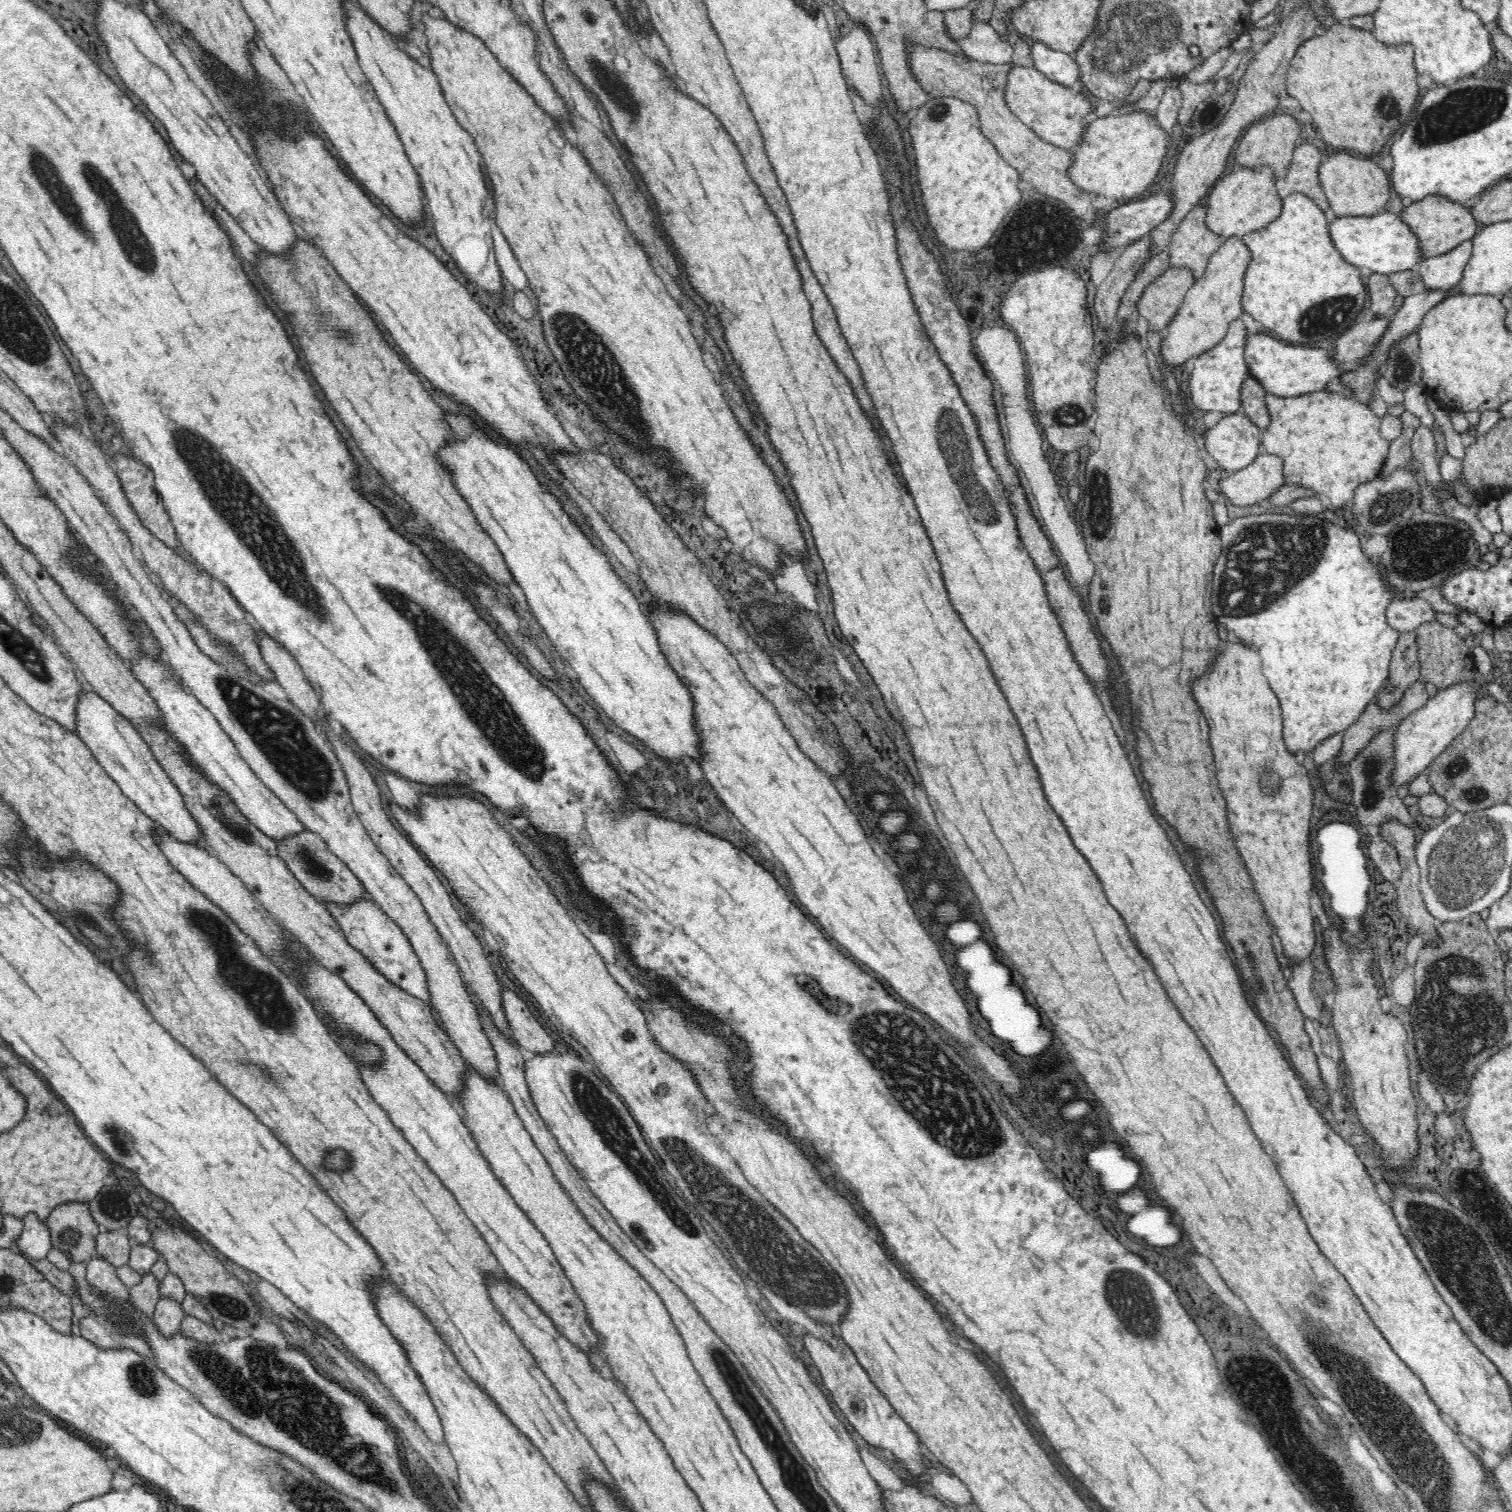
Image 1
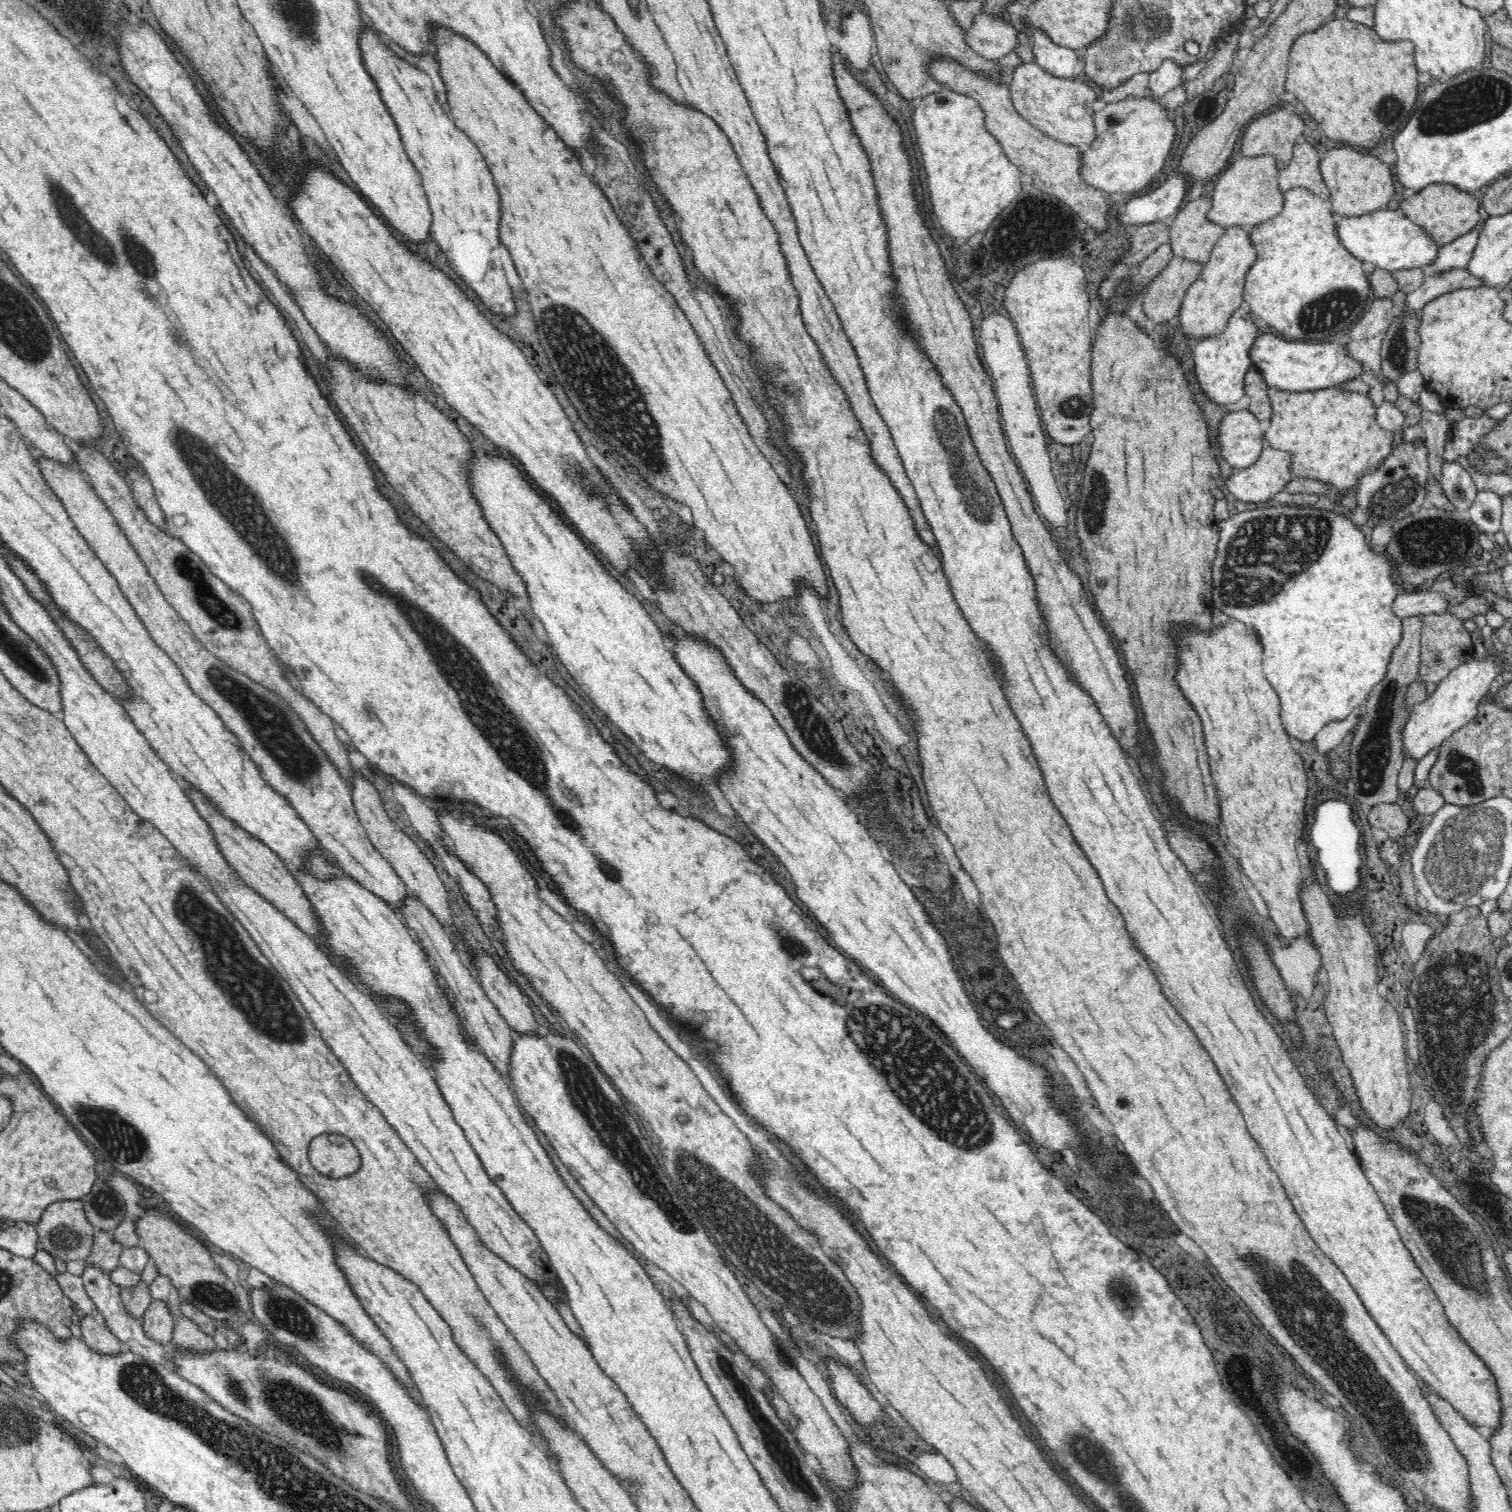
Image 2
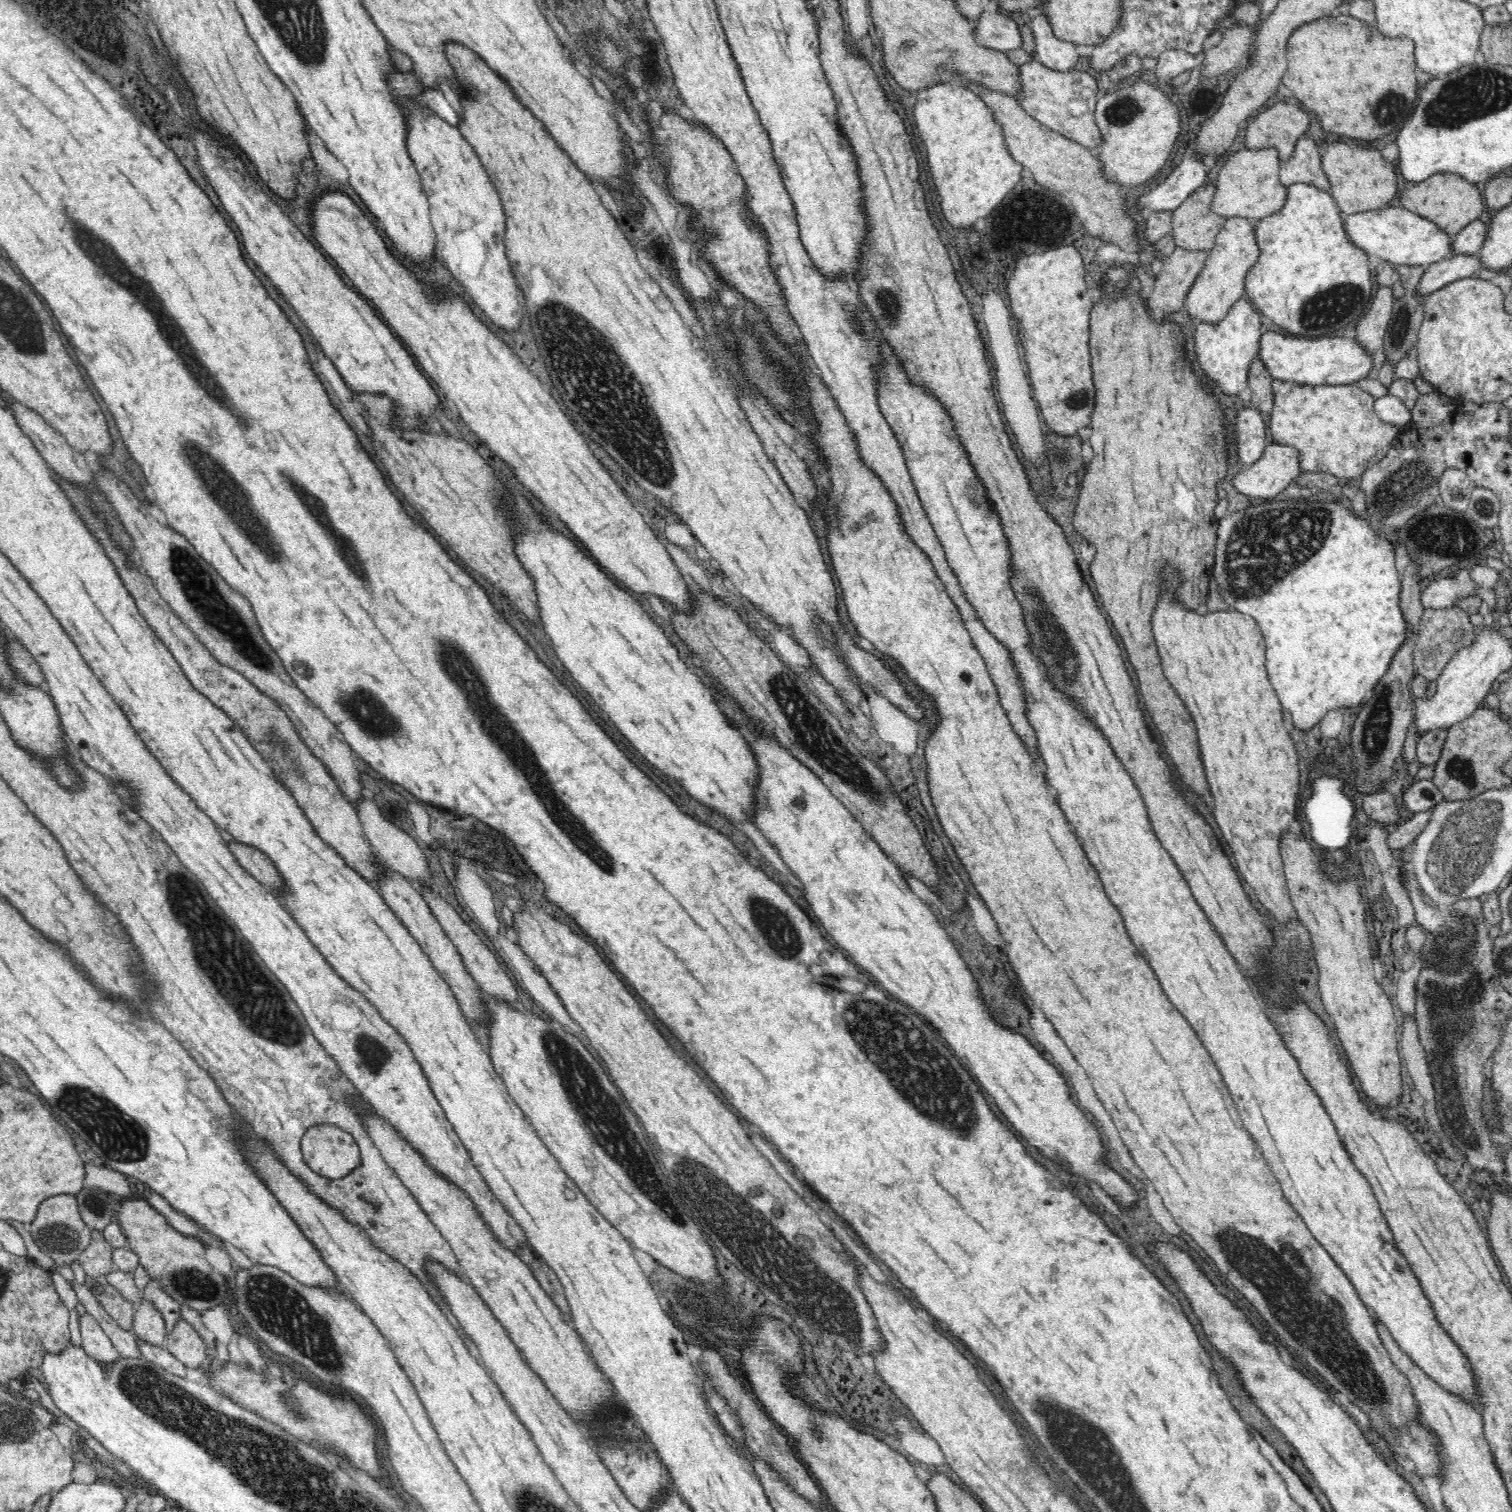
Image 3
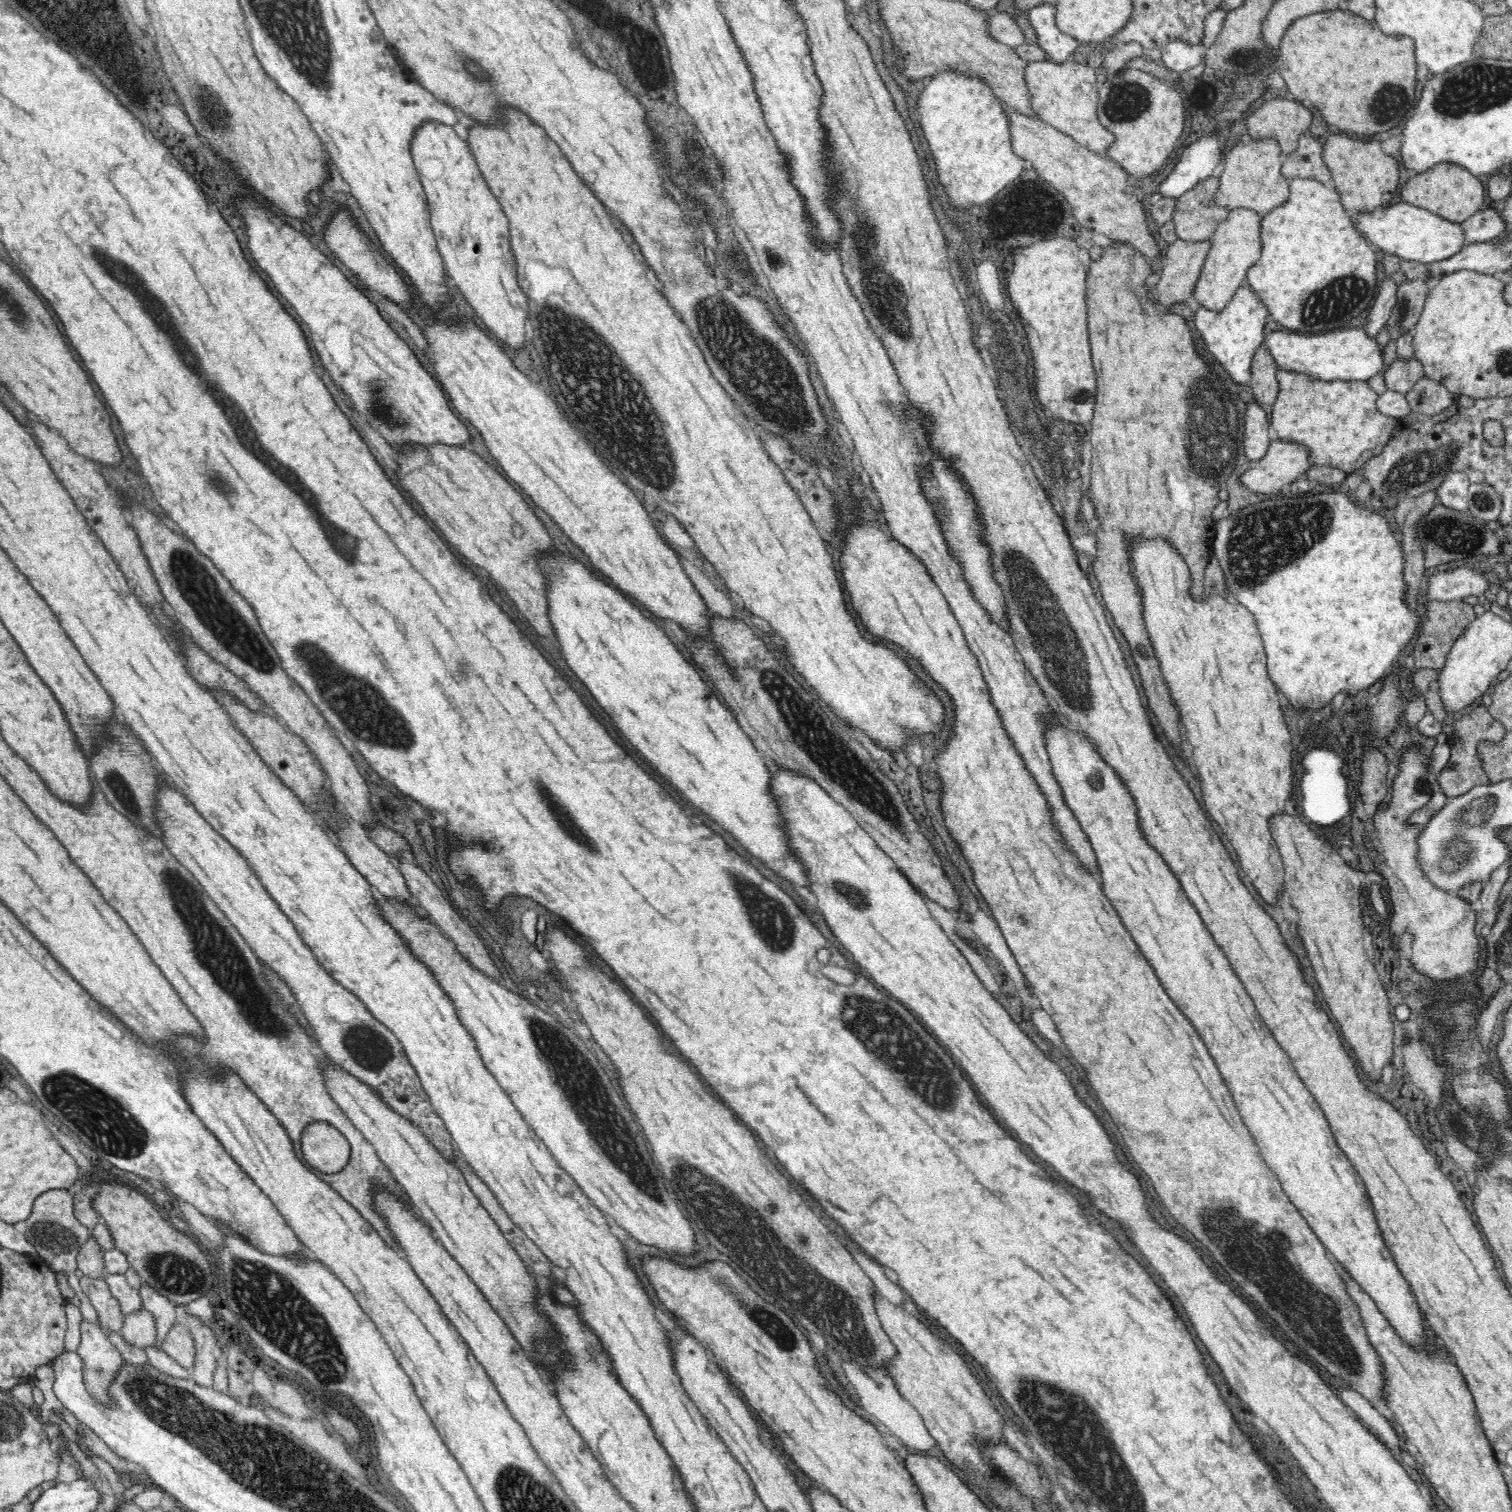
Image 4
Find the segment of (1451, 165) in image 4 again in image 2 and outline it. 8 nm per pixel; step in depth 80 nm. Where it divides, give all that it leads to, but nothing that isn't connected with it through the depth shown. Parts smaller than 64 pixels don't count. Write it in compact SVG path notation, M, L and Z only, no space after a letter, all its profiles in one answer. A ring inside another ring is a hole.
M1434 183L1425 187L1425 190L1408 193L1400 202L1398 211L1406 214L1412 222L1422 226L1440 248L1454 242L1462 234L1476 228L1481 222L1480 197L1477 194L1460 191L1460 188L1452 187L1448 183Z

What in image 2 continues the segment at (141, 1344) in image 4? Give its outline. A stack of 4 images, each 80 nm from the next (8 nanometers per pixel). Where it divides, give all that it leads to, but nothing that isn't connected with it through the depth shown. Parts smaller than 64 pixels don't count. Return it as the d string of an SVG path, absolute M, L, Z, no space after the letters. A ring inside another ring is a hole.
M152 1299L140 1321L142 1321L142 1329L146 1331L148 1337L161 1345L169 1346L176 1320L164 1301Z

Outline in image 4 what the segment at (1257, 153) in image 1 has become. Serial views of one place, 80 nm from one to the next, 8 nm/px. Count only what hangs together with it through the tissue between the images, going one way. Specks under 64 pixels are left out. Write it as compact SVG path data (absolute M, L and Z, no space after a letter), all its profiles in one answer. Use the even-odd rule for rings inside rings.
M1279 96L1276 97L1276 100L1264 101L1264 104L1252 116L1248 116L1246 125L1252 139L1276 139L1280 144L1283 157L1297 150L1300 136L1308 131L1312 124L1312 119L1312 112L1310 112L1309 108L1304 108L1302 104L1298 104L1298 100L1284 100L1284 96Z

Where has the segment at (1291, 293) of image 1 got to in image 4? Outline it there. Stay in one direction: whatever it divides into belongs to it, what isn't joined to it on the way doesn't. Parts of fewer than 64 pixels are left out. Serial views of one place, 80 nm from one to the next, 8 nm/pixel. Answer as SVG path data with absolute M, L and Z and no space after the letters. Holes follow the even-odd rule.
M1306 178L1290 179L1288 185L1288 200L1261 218L1261 256L1248 269L1246 284L1263 299L1270 316L1287 331L1326 334L1347 328L1374 300L1378 288L1376 256L1370 242L1352 224L1334 185Z

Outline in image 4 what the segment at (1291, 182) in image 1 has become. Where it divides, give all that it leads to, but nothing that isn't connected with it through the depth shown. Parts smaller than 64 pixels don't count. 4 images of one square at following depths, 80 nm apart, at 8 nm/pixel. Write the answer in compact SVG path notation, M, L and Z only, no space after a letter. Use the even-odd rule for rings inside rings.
M1307 132L1299 139L1297 150L1281 159L1281 170L1284 179L1316 179L1320 183L1331 184L1332 172L1328 171L1323 159L1323 145Z

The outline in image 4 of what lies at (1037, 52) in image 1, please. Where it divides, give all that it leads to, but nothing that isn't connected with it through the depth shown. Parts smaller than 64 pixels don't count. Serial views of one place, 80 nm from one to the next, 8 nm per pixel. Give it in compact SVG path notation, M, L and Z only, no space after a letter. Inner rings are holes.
M1055 1L1044 2L1027 11L1029 21L1037 34L1039 47L1050 62L1067 62L1073 56L1080 42L1069 34L1064 34L1055 21Z

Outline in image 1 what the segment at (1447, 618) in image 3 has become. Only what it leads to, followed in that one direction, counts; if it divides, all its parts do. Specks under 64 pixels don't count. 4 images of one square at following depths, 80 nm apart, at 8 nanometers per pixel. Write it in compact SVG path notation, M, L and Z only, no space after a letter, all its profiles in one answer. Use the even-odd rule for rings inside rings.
M1437 618L1426 622L1416 630L1416 642L1418 647L1418 661L1420 662L1421 680L1432 682L1440 691L1442 687L1456 682L1456 678L1470 676L1468 666L1472 665L1470 649L1465 640L1456 634L1454 629L1438 623Z

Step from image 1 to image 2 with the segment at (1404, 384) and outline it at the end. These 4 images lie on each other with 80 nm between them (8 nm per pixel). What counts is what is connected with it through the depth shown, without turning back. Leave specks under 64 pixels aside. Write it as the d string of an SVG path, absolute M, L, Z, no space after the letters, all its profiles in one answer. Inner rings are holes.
M1407 304L1403 308L1395 308L1394 319L1381 346L1381 373L1396 384L1402 374L1417 369L1421 319L1420 314L1407 312L1408 309Z

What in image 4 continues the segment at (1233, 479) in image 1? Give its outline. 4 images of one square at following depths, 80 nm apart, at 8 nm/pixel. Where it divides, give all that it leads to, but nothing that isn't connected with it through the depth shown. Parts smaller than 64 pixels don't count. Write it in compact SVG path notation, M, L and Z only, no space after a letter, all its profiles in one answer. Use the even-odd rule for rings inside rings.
M1278 438L1270 443L1264 458L1254 468L1247 469L1240 480L1256 494L1276 494L1286 484L1302 481L1311 466L1307 446Z

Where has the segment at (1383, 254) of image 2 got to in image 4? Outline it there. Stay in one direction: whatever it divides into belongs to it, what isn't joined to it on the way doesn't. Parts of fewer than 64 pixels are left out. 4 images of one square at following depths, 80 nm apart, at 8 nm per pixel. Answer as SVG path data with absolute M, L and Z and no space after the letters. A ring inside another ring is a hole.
M1402 201L1364 213L1354 222L1363 237L1378 250L1400 260L1422 262L1427 266L1451 258L1466 246L1462 223L1440 218L1439 214L1432 214L1430 210L1408 202Z

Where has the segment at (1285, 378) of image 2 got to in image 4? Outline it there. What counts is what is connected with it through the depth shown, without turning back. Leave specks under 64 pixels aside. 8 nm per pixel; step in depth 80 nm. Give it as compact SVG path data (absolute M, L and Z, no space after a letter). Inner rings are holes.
M1352 327L1328 332L1322 336L1304 336L1304 333L1273 331L1265 337L1265 346L1276 363L1277 370L1294 370L1310 378L1323 380L1367 381L1382 373L1382 350L1376 338L1367 334L1366 327Z

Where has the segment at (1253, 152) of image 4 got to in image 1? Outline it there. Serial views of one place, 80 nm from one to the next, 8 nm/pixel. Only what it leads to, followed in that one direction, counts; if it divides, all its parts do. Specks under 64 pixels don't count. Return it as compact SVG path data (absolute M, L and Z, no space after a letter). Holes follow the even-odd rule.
M1268 163L1258 167L1238 165L1231 174L1222 176L1211 189L1207 202L1205 222L1212 231L1223 236L1246 236L1252 231L1268 226L1280 216L1283 199L1278 194L1275 172Z

